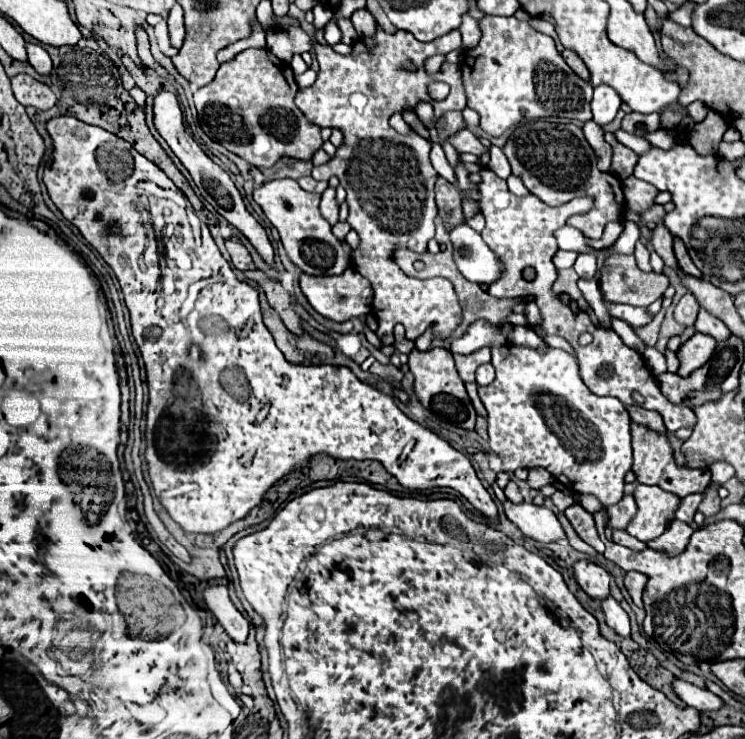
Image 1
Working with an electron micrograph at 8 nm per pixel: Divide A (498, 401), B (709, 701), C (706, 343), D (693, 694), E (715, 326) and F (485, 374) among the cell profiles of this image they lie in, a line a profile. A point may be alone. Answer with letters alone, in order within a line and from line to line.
A
B D
C
E
F

